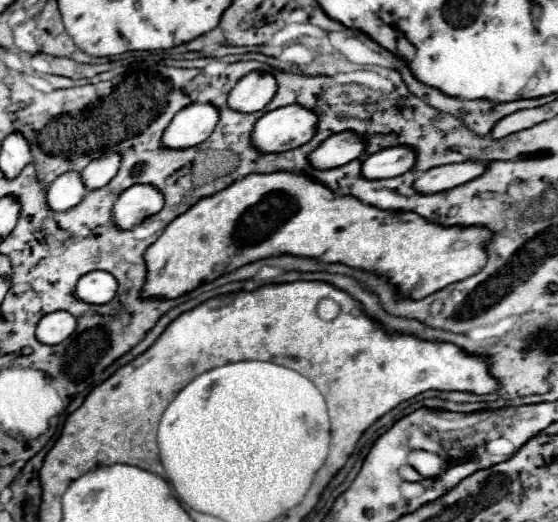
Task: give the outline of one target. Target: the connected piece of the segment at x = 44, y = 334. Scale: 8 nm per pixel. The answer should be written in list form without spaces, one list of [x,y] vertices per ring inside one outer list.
[[[68,311],[48,313],[36,327],[36,337],[40,343],[58,345],[76,331],[76,317]]]

